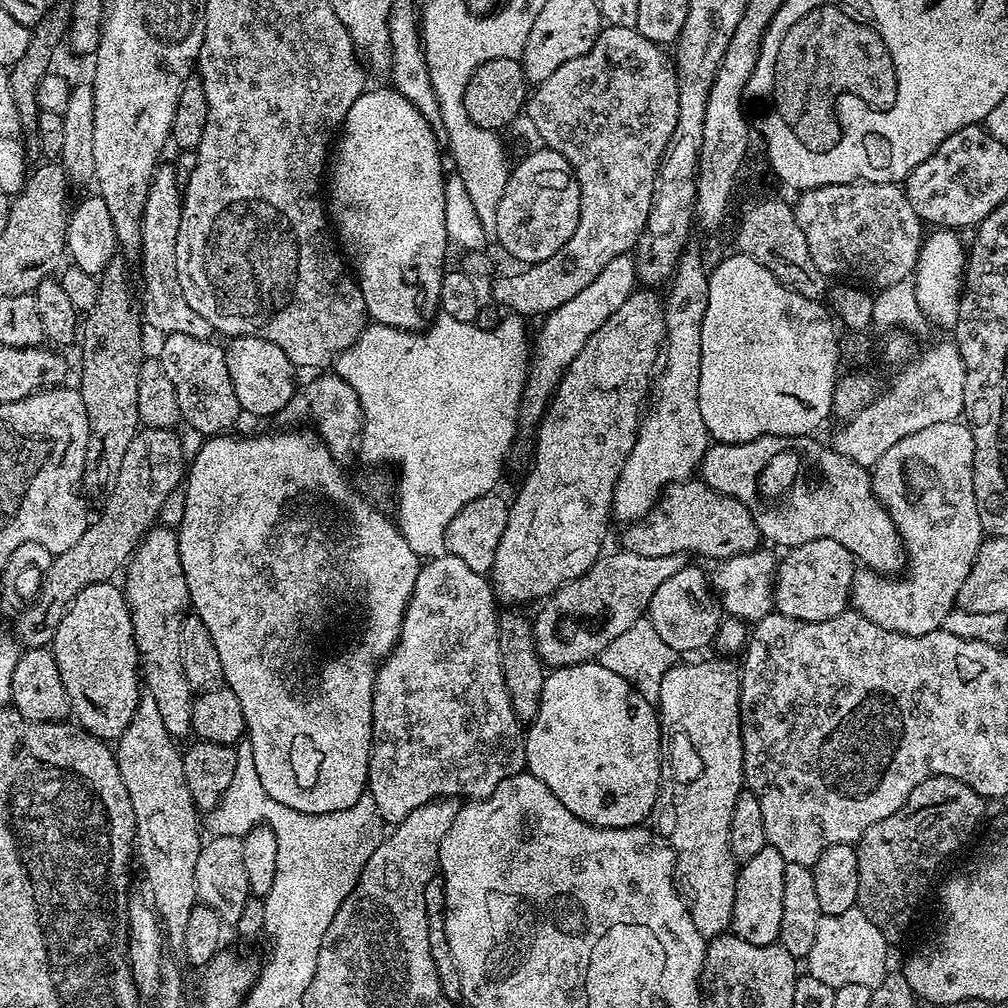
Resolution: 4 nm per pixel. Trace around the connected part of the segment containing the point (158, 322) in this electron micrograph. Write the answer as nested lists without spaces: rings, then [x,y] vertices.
[[[164,162],[152,175],[148,187],[148,197],[142,218],[142,246],[138,263],[144,275],[144,300],[142,296],[142,320],[159,334],[190,334],[194,338],[209,339],[214,329],[206,318],[202,318],[186,302],[180,289],[176,273],[176,247],[178,246],[178,226],[182,218],[182,188],[176,183],[176,169]]]

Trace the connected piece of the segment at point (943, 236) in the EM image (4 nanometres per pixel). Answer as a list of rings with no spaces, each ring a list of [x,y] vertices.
[[[932,230],[925,235],[914,273],[916,297],[925,321],[936,328],[955,329],[960,309],[960,294],[966,271],[966,244],[952,230]]]

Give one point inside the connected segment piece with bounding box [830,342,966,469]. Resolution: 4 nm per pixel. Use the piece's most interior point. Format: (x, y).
(931, 390)

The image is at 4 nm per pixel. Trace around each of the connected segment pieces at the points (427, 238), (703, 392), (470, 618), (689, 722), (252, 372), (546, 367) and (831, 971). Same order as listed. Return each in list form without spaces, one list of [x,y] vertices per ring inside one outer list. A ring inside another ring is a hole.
[[[388,86],[376,88],[373,92],[372,89],[366,90],[356,99],[354,106],[350,106],[350,110],[346,114],[342,131],[335,141],[334,151],[330,156],[330,171],[326,176],[326,208],[330,213],[330,224],[334,229],[335,235],[338,237],[338,244],[342,249],[343,255],[350,261],[351,267],[352,264],[356,267],[354,276],[362,290],[362,298],[366,302],[366,310],[369,317],[377,324],[401,328],[408,333],[418,332],[427,328],[437,315],[440,307],[442,278],[446,271],[444,251],[449,251],[450,248],[448,235],[446,234],[446,194],[444,193],[446,167],[444,168],[443,162],[440,161],[440,148],[442,152],[441,141],[439,144],[436,141],[435,134],[432,132],[435,132],[433,125],[428,124],[424,115],[400,92]]]
[[[741,254],[733,255],[726,257],[716,269],[713,267],[708,273],[708,301],[706,314],[702,318],[702,374],[698,378],[698,407],[702,409],[702,422],[706,422],[709,437],[717,444],[741,444],[763,436],[807,436],[815,433],[815,428],[827,416],[833,415],[832,399],[838,373],[841,371],[839,368],[842,368],[837,325],[829,309],[821,301],[803,297],[802,294],[783,285],[774,278],[770,270],[760,266],[754,258]]]
[[[447,554],[431,557],[421,563],[420,573],[414,582],[408,609],[404,611],[404,621],[400,627],[400,637],[392,648],[392,653],[384,657],[376,669],[376,681],[372,687],[372,753],[368,763],[367,792],[374,798],[374,806],[381,820],[389,825],[401,824],[418,806],[426,806],[431,800],[463,798],[465,801],[486,798],[506,778],[525,771],[524,737],[522,721],[510,706],[510,694],[506,694],[506,682],[502,674],[502,654],[498,650],[498,601],[489,577],[482,572],[470,570],[462,558]]]
[[[716,658],[720,660],[700,660],[697,664],[677,663],[662,678],[660,683],[660,698],[658,701],[658,715],[660,718],[660,789],[656,795],[656,801],[652,807],[650,817],[651,827],[657,836],[667,840],[668,844],[676,851],[676,887],[680,890],[680,897],[688,908],[690,918],[694,922],[698,934],[706,938],[723,936],[731,929],[732,915],[734,914],[734,886],[736,885],[736,873],[738,865],[734,854],[730,850],[730,814],[734,814],[734,798],[745,787],[744,783],[744,747],[740,741],[740,672],[731,664],[731,659]]]
[[[233,336],[224,348],[226,354],[226,370],[230,370],[230,382],[234,382],[234,394],[238,394],[238,402],[245,413],[252,416],[272,416],[283,413],[284,407],[292,401],[298,391],[296,365],[274,346],[274,342],[266,342],[266,338],[253,336]]]
[[[625,254],[618,258],[613,258],[609,264],[604,267],[602,274],[586,286],[586,290],[581,290],[579,294],[574,294],[570,302],[562,302],[558,310],[549,312],[543,317],[540,333],[535,333],[534,347],[530,352],[530,363],[528,365],[528,380],[524,384],[524,393],[520,399],[520,419],[526,425],[535,426],[539,424],[548,408],[548,402],[552,395],[556,393],[556,387],[564,371],[578,358],[578,350],[586,346],[590,334],[626,302],[632,293],[637,291],[638,281],[636,279],[636,261],[631,255]]]
[[[859,906],[846,910],[846,914],[821,916],[818,930],[814,937],[814,946],[806,957],[807,975],[818,978],[818,982],[826,982],[831,988],[842,986],[866,986],[874,989],[890,971],[888,965],[889,937],[885,936],[866,914],[862,914]]]

